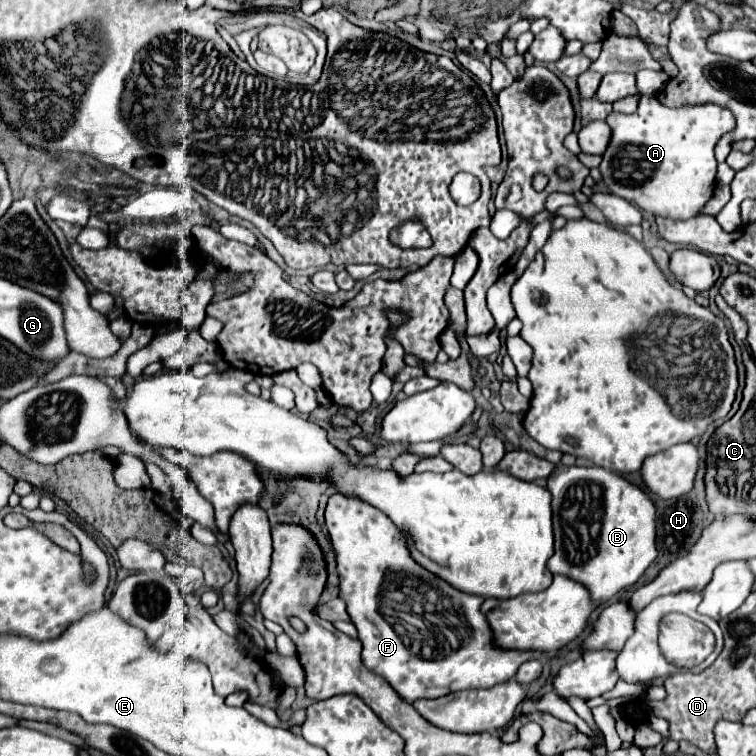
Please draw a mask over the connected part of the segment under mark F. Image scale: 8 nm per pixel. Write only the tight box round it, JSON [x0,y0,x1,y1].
[325,495,553,701]

